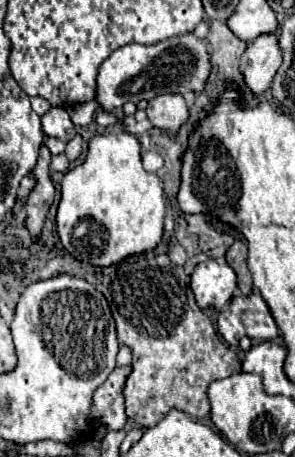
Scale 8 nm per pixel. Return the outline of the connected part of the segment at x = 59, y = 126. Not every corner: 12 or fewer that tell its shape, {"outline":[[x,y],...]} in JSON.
{"outline":[[62,107],[42,115],[48,137],[64,143],[76,137],[76,127]]}

